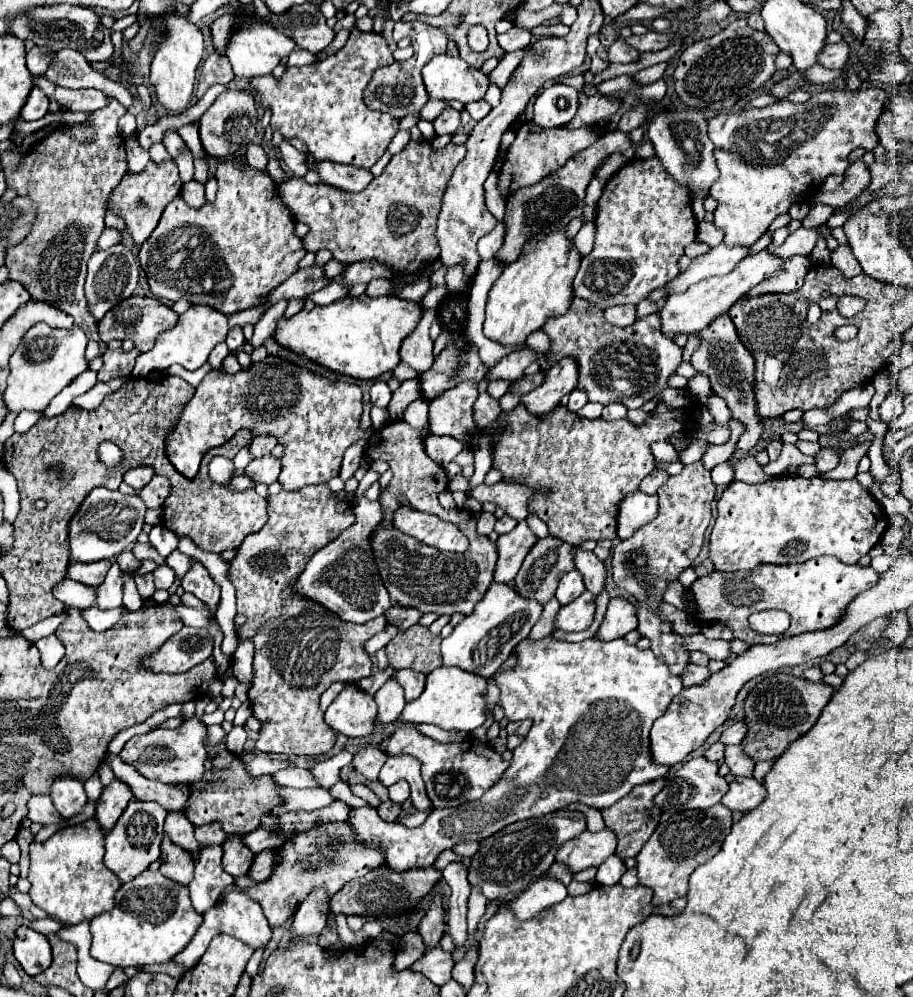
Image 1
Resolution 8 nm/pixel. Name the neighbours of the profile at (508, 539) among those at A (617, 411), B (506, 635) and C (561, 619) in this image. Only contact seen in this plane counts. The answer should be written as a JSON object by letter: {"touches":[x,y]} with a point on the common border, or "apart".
{"A":"apart","B":{"touches":[502,582]},"C":"apart"}

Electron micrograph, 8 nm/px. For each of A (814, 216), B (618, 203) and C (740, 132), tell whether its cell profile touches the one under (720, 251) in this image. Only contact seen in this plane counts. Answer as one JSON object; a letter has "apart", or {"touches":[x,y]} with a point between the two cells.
{"A":"apart","B":{"touches":[672,277]},"C":{"touches":[734,244]}}

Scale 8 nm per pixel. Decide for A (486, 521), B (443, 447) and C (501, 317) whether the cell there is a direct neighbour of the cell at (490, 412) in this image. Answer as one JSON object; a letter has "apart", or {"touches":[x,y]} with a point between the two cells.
{"A":"apart","B":"apart","C":"apart"}

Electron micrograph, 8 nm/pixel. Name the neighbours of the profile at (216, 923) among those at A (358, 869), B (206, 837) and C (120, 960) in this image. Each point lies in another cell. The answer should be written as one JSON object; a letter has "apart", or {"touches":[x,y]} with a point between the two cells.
{"A":{"touches":[259,905]},"B":"apart","C":{"touches":[190,939]}}

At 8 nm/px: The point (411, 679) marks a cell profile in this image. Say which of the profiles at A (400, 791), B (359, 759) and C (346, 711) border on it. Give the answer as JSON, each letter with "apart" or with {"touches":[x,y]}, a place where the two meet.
{"A":"apart","B":"apart","C":"apart"}

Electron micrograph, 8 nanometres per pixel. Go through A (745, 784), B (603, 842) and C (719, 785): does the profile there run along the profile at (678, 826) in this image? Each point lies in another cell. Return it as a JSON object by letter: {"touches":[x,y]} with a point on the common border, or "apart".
{"A":{"touches":[725,806]},"B":"apart","C":{"touches":[696,808]}}

